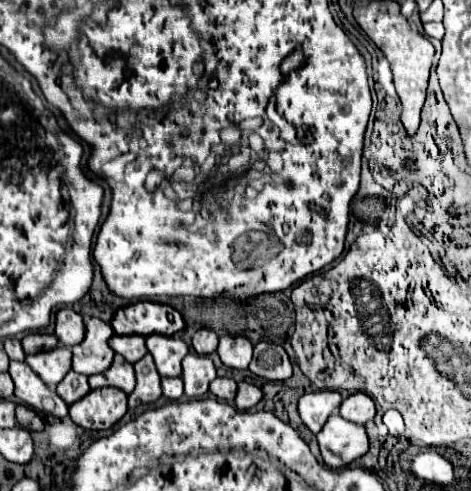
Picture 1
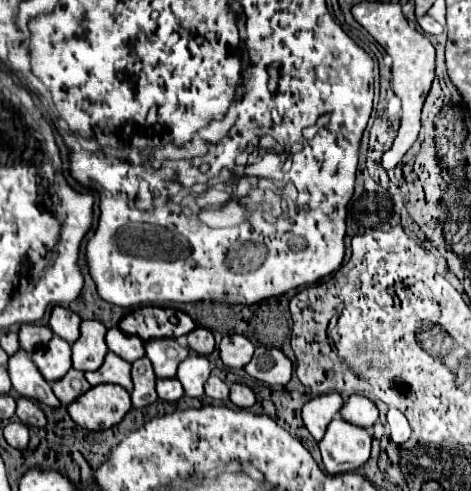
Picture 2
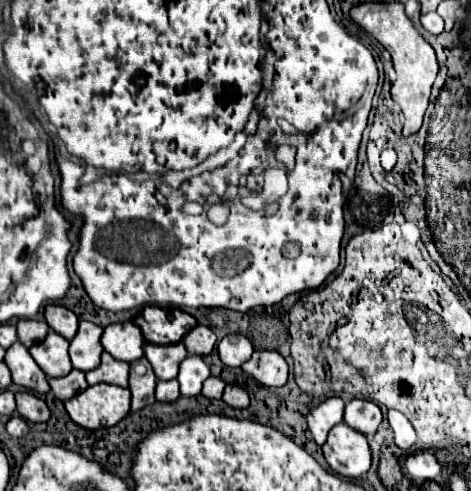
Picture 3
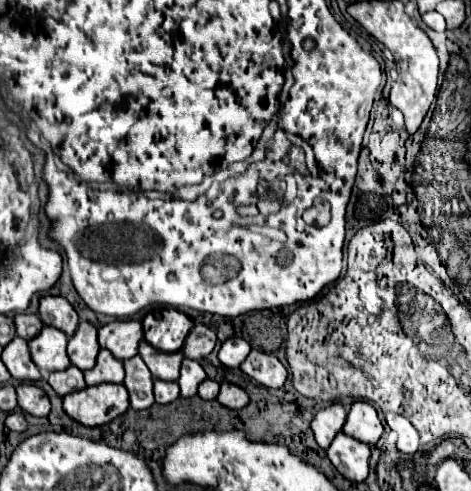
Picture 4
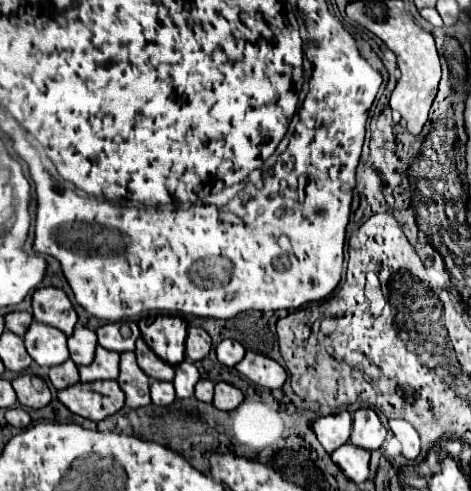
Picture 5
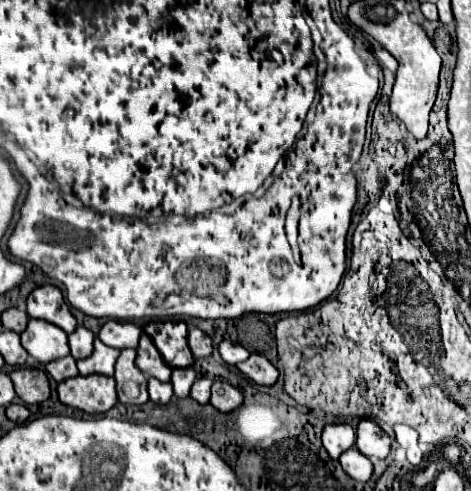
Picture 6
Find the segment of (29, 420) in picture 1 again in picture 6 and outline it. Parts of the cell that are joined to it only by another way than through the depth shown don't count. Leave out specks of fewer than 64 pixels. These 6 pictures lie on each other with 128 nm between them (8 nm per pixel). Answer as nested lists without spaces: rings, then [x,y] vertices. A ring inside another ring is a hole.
[[[18,368],[10,374],[16,394],[24,404],[38,404],[50,396],[50,382],[46,372],[38,368]]]

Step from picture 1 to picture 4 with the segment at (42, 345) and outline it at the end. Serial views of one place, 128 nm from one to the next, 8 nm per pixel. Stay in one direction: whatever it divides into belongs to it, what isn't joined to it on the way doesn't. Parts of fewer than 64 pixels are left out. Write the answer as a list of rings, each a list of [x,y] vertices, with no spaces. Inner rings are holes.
[[[16,314],[14,324],[16,324],[16,334],[24,340],[30,340],[32,336],[36,336],[40,332],[40,328],[44,326],[42,320],[34,314]]]

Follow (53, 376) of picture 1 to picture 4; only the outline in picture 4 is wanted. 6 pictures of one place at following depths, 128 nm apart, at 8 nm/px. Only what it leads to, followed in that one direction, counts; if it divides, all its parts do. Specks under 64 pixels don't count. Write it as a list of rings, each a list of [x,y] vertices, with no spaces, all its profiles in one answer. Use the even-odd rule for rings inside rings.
[[[44,326],[40,330],[40,336],[28,340],[32,360],[44,372],[66,370],[70,366],[66,344],[68,344],[68,336],[52,326]]]

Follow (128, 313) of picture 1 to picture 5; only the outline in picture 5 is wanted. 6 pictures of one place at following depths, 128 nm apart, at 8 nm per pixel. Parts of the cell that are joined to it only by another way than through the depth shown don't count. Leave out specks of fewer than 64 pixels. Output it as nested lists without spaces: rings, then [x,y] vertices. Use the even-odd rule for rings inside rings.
[[[154,316],[150,320],[138,322],[142,338],[146,344],[168,364],[176,366],[186,360],[184,340],[186,340],[186,322],[178,316]]]

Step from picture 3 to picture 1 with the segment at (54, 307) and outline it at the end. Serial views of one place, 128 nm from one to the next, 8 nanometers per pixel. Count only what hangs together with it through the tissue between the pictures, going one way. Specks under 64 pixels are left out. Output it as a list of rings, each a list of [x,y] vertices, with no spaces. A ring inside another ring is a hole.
[[[62,308],[56,314],[56,336],[64,346],[76,346],[84,340],[84,320],[78,312]]]

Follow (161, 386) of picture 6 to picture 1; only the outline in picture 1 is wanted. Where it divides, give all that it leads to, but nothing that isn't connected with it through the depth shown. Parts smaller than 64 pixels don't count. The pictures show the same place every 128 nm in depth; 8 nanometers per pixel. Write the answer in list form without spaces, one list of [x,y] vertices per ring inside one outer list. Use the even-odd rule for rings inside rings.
[[[162,378],[162,396],[168,400],[178,400],[182,398],[182,378]]]

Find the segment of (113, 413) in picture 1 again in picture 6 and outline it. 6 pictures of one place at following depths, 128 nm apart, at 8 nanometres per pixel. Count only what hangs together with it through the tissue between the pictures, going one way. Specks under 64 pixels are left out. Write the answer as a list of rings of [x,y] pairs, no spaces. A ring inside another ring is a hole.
[[[92,374],[74,376],[58,384],[58,398],[62,404],[84,410],[88,414],[106,412],[116,404],[116,382],[114,378]]]

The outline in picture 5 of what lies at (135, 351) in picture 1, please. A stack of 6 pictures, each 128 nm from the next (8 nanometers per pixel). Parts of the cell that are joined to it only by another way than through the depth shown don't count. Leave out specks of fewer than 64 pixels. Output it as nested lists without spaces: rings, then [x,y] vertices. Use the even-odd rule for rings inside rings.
[[[124,320],[124,322],[112,322],[112,324],[104,324],[96,330],[98,334],[98,344],[114,350],[114,352],[126,352],[126,350],[134,350],[134,342],[140,336],[138,324],[132,320]]]

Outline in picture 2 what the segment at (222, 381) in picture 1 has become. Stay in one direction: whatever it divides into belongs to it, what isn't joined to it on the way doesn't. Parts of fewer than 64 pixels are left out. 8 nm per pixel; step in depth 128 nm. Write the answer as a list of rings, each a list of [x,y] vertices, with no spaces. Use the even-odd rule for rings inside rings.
[[[210,376],[206,382],[206,396],[214,400],[226,400],[228,398],[228,384],[224,384],[218,376]]]

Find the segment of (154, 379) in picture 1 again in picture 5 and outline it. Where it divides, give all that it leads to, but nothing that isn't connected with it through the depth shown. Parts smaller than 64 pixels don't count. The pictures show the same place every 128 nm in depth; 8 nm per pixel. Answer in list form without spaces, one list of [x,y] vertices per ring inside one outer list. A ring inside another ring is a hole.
[[[122,352],[118,384],[126,394],[126,406],[140,408],[150,404],[150,378],[136,364],[134,352]]]

